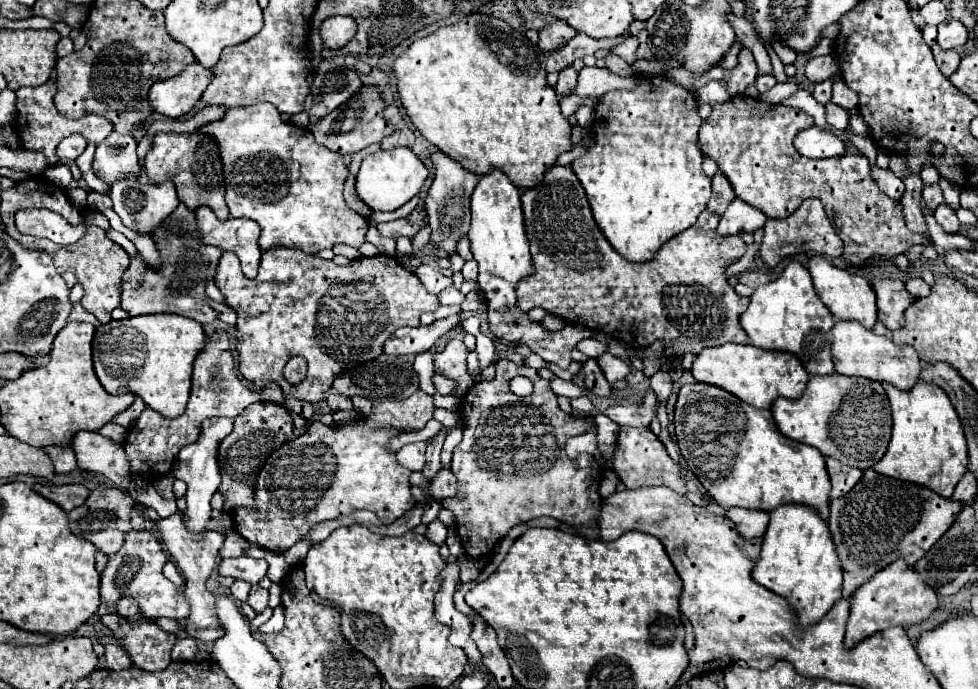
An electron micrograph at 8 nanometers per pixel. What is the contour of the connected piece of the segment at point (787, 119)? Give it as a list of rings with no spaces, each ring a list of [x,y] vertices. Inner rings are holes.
[[[736,95],[728,99],[726,103],[716,105],[708,121],[702,123],[700,149],[702,153],[710,155],[718,163],[720,171],[724,171],[724,175],[732,183],[736,197],[764,211],[766,217],[770,219],[784,219],[792,215],[808,197],[820,199],[828,219],[832,221],[832,227],[836,229],[838,237],[844,243],[842,259],[848,265],[854,265],[854,267],[876,265],[880,259],[896,257],[900,253],[906,253],[912,245],[924,243],[926,239],[922,235],[910,233],[910,229],[906,227],[900,201],[890,199],[886,193],[878,189],[878,185],[870,177],[870,163],[864,155],[840,155],[834,159],[808,159],[808,157],[802,157],[794,149],[792,141],[796,133],[810,125],[814,125],[814,119],[806,115],[802,109],[772,105],[772,103],[764,103],[760,99],[752,99],[746,95]]]

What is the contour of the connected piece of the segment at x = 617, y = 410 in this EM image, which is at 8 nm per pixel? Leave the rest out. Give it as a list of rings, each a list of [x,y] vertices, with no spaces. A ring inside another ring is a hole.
[[[653,390],[646,393],[642,405],[614,405],[608,407],[604,413],[608,419],[618,423],[620,427],[632,425],[632,427],[650,427],[650,423],[656,417],[656,395]]]

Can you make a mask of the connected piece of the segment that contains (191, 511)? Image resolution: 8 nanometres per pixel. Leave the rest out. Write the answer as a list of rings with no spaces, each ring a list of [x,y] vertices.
[[[214,417],[214,419],[206,419],[200,427],[200,437],[196,443],[182,447],[182,451],[178,453],[174,465],[172,465],[172,475],[176,479],[182,479],[188,485],[188,493],[186,493],[186,501],[188,501],[188,511],[186,511],[186,519],[188,519],[188,531],[192,533],[202,533],[206,531],[206,523],[210,521],[210,499],[212,495],[218,491],[220,487],[220,469],[218,469],[218,445],[222,443],[222,439],[226,435],[232,433],[234,427],[234,419],[228,417]]]

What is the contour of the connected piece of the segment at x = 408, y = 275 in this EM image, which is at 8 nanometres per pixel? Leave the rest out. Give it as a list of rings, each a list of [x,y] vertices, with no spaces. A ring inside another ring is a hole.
[[[270,249],[262,253],[262,263],[256,279],[246,279],[242,275],[238,257],[228,251],[220,257],[216,271],[216,285],[224,295],[228,307],[238,315],[236,321],[236,349],[240,355],[240,373],[244,379],[252,381],[254,387],[264,387],[268,383],[278,383],[282,393],[300,401],[316,403],[324,401],[332,387],[334,377],[340,377],[350,365],[362,361],[372,361],[382,355],[382,345],[398,327],[420,327],[420,315],[424,311],[438,309],[438,297],[428,293],[420,283],[416,273],[398,265],[394,257],[376,255],[360,257],[350,265],[340,267],[332,261],[320,259],[316,255],[300,253],[298,249]],[[290,357],[304,357],[308,361],[308,375],[300,385],[290,385],[282,369]]]

